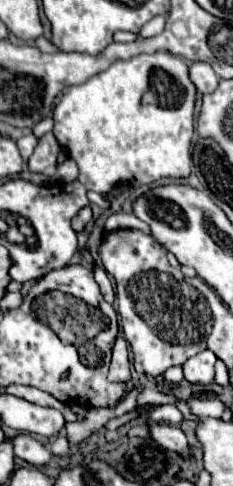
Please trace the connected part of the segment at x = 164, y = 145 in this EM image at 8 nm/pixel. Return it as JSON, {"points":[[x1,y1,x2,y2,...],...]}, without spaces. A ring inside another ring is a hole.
{"points":[[166,51,156,53,142,53,126,61,112,63,106,71,90,77,86,83,72,85,64,89,62,99,54,107,54,137,66,149,66,153,76,161,80,175,78,181,96,193,110,193,118,183,132,183,138,181,142,185,154,183,162,177,184,179,192,169,192,155,190,143,194,135,194,103,196,103,196,89,194,83,188,79,188,65],[154,69,162,69,174,77,174,81,184,89,184,97,178,107,162,107,142,103,142,95,150,89,150,77]]}

